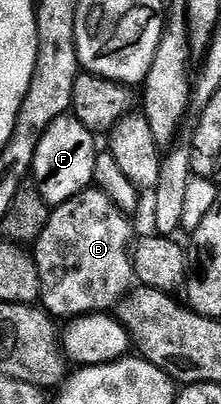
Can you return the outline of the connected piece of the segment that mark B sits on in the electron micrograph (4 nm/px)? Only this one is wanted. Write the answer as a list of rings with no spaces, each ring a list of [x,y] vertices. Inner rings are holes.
[[[99,188],[82,190],[49,213],[46,228],[34,243],[34,257],[40,277],[40,302],[53,319],[83,318],[85,314],[108,312],[113,309],[111,306],[121,305],[119,302],[131,292],[132,284],[134,286],[137,281],[132,263],[132,221],[107,191]]]

